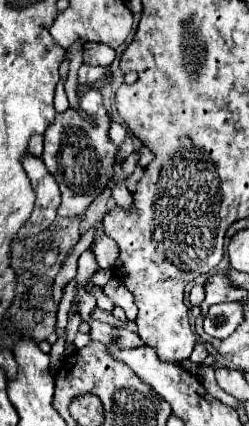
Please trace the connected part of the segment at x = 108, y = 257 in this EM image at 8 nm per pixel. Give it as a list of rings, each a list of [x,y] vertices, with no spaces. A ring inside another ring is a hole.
[[[97,236],[89,248],[97,260],[99,268],[111,268],[117,260],[117,244],[109,236]]]

